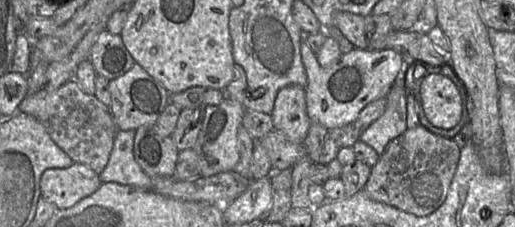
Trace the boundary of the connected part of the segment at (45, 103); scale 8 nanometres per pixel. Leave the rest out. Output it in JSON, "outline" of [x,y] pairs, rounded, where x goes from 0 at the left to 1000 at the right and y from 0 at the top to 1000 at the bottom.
{"outline":[[[144,348],[105,401],[78,392],[76,405],[52,419],[37,463],[35,489],[70,520],[87,559],[105,630],[144,718],[163,722],[190,771],[204,744],[229,564],[214,476],[183,419],[161,405]]]}

